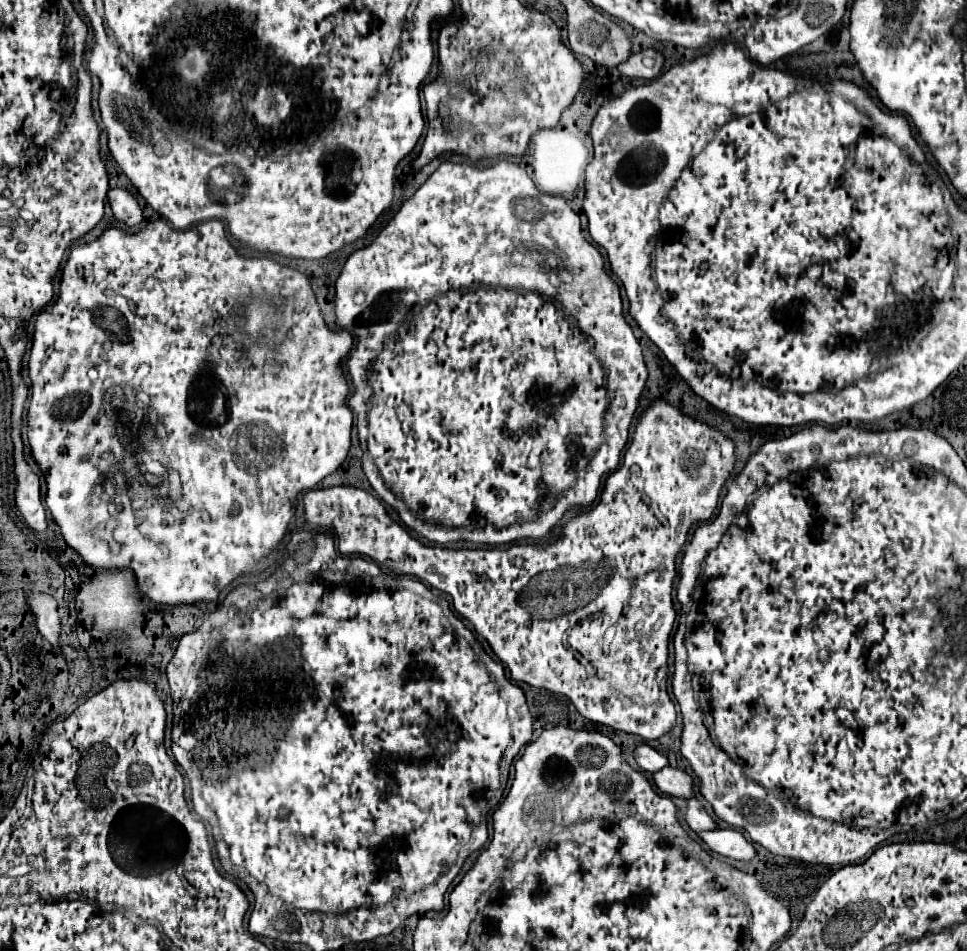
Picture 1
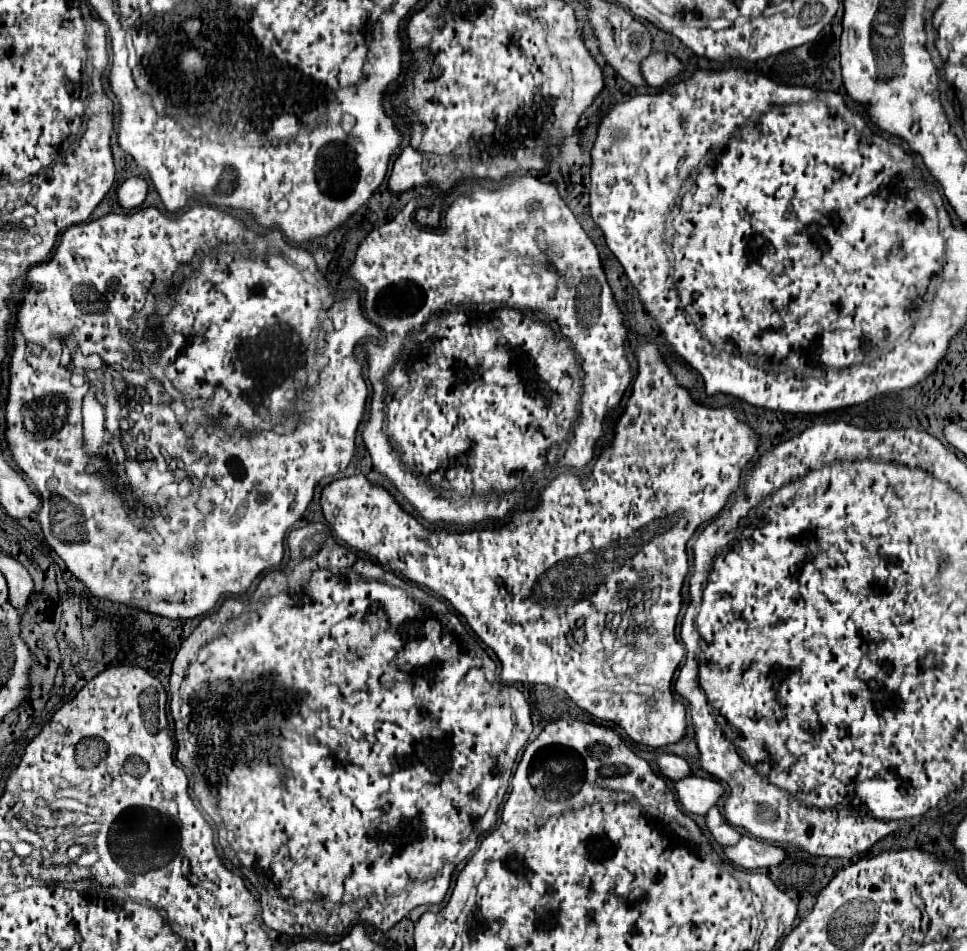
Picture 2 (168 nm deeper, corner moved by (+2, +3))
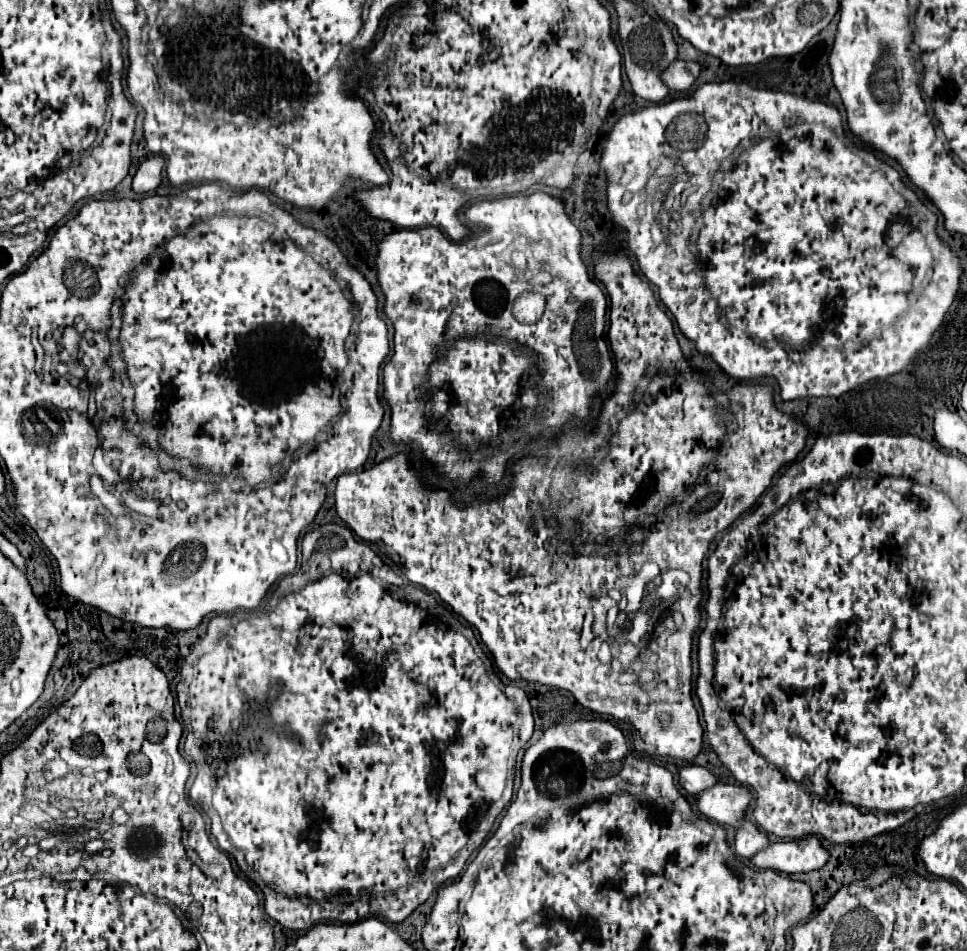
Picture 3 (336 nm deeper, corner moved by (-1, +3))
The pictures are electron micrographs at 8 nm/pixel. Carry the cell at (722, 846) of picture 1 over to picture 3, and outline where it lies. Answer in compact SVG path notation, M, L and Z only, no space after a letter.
M818 838L772 842L750 858L756 868L772 868L786 874L818 870L826 864L826 860L828 852L822 848Z

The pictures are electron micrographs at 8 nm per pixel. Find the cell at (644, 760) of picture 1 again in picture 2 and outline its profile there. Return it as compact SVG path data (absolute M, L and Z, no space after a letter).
M657 754L657 764L663 776L671 778L673 782L677 782L679 778L685 778L691 774L691 768L687 764L687 760L675 756L675 754Z

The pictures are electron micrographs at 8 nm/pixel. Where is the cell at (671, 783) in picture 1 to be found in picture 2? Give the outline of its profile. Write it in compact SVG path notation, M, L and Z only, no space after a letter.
M687 776L675 782L675 790L681 806L687 812L699 816L705 816L709 808L713 808L719 802L719 798L725 794L721 782L711 778L699 778L699 776Z

